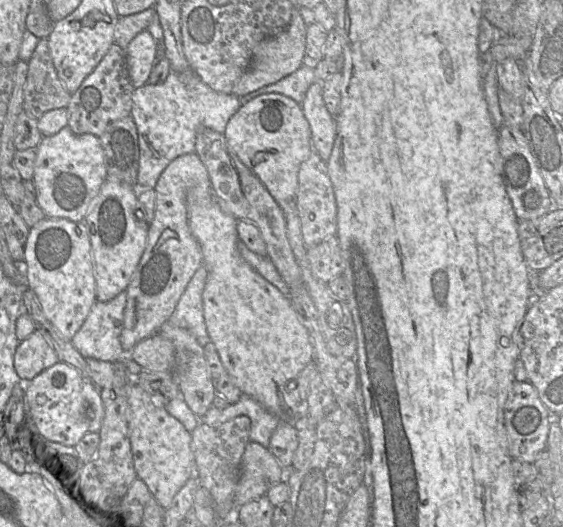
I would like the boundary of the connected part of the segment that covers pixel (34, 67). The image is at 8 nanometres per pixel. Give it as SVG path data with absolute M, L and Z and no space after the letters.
M48 38L40 39L28 61L24 113L39 119L53 109L67 108L71 95L58 77L51 58Z

